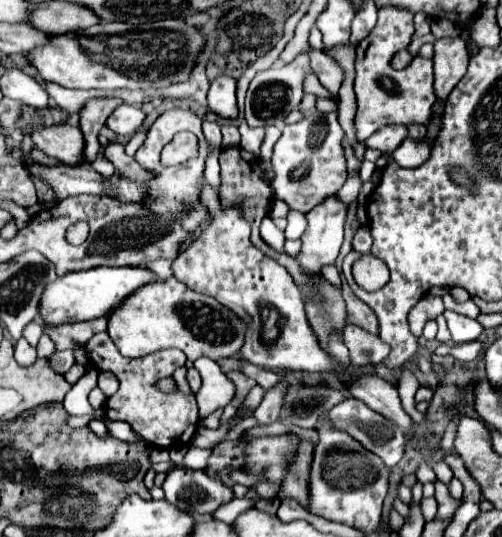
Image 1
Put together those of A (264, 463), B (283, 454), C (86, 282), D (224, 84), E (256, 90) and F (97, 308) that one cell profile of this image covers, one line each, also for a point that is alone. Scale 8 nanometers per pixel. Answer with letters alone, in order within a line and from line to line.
A B
C F
D
E

